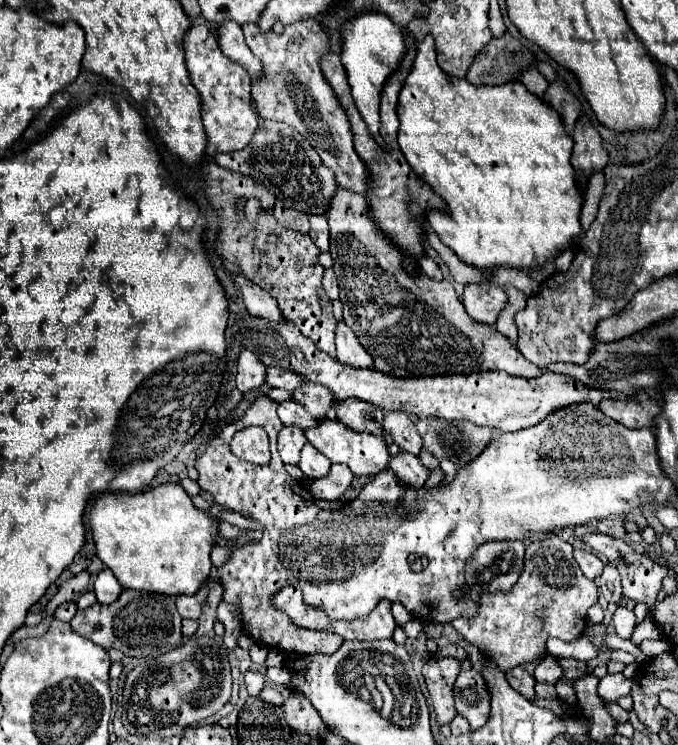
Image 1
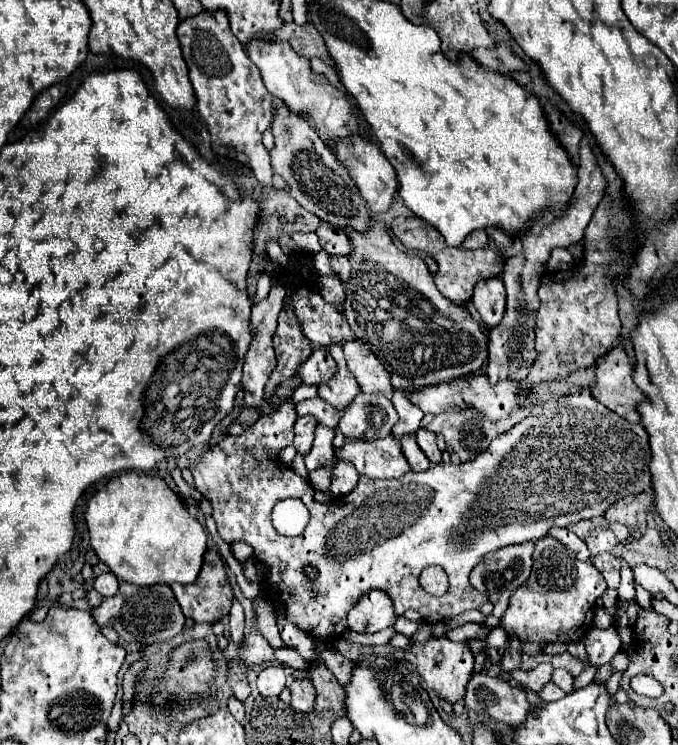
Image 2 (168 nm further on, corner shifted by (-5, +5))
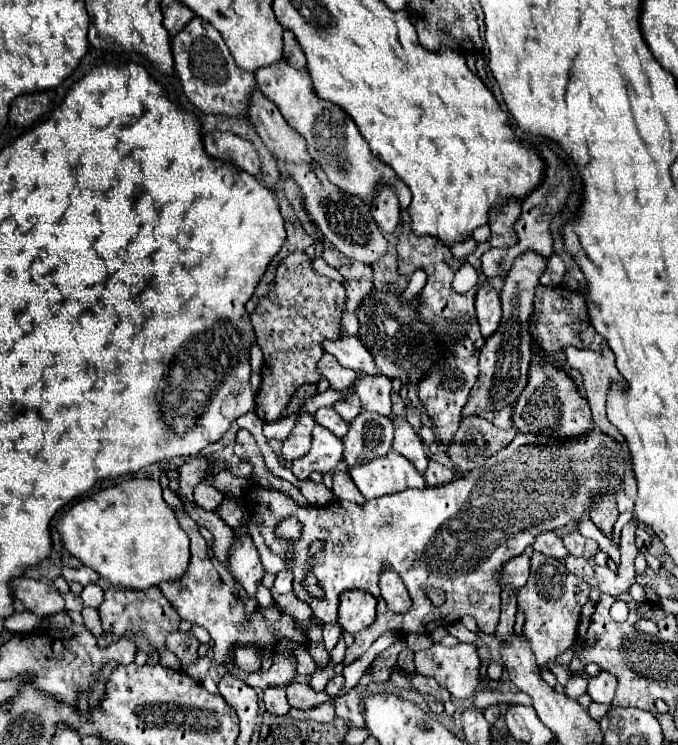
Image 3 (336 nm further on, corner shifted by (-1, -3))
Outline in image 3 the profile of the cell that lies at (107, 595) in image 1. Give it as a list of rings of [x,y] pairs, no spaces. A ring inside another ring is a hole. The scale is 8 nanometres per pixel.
[[[87,584],[81,592],[81,598],[85,602],[85,606],[91,606],[91,608],[99,608],[101,602],[105,600],[103,596],[103,586],[101,584]]]

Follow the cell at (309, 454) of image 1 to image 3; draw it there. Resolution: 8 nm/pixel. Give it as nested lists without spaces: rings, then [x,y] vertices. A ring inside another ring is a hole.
[[[315,426],[311,450],[303,458],[293,460],[291,470],[297,478],[307,480],[311,472],[323,472],[325,474],[325,472],[333,470],[341,458],[343,458],[341,438],[331,436],[331,432],[327,432],[325,428]]]

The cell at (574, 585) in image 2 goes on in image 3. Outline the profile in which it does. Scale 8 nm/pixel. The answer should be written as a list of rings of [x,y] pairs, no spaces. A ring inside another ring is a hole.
[[[541,552],[531,554],[531,574],[527,584],[517,592],[517,610],[525,614],[523,636],[529,640],[539,666],[555,660],[575,644],[581,608],[589,602],[591,590],[593,586],[569,572],[561,560],[547,558]]]

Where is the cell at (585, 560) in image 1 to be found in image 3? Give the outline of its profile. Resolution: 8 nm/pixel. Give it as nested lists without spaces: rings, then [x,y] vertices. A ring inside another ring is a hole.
[[[543,532],[543,534],[539,534],[533,548],[537,552],[543,552],[545,556],[551,556],[551,558],[557,558],[557,560],[565,560],[569,556],[567,548],[563,546],[563,540],[555,532]]]

